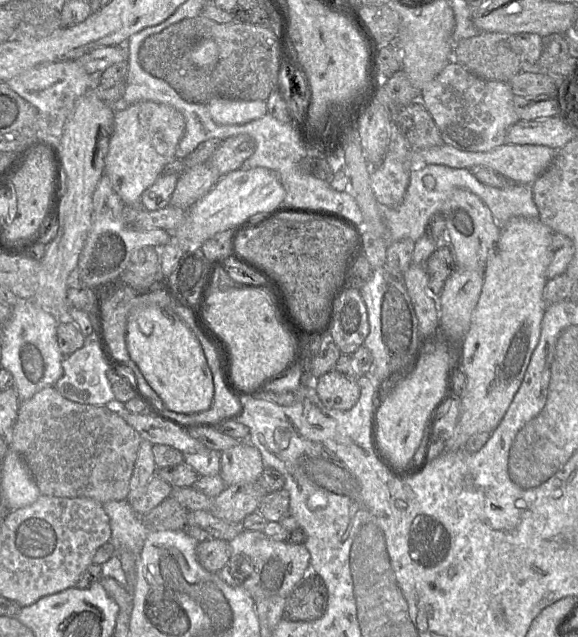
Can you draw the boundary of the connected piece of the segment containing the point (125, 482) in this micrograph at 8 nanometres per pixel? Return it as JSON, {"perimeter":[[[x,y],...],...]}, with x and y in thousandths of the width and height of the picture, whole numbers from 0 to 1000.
{"perimeter":[[[90,606],[35,631],[16,705],[42,721],[73,777],[156,782],[180,791],[220,783],[246,691],[183,636],[126,631]]]}

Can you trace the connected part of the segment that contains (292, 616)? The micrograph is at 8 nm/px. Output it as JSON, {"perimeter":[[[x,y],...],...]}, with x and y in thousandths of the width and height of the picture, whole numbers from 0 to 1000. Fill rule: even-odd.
{"perimeter":[[[535,896],[495,939],[490,970],[500,975],[542,975],[564,954],[567,928],[557,907]]]}

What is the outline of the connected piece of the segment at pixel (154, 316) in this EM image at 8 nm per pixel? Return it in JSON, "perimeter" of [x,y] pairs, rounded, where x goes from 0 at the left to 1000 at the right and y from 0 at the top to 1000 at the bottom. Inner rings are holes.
{"perimeter":[[[275,480],[232,484],[221,499],[218,540],[227,565],[292,644],[329,650],[363,641],[370,623],[365,579],[346,537],[306,495]]]}

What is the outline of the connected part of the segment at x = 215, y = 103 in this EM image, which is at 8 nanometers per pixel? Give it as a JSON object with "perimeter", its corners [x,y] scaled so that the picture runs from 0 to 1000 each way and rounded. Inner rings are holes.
{"perimeter":[[[369,154],[358,166],[365,185],[382,196],[424,195],[464,177],[457,157]]]}

